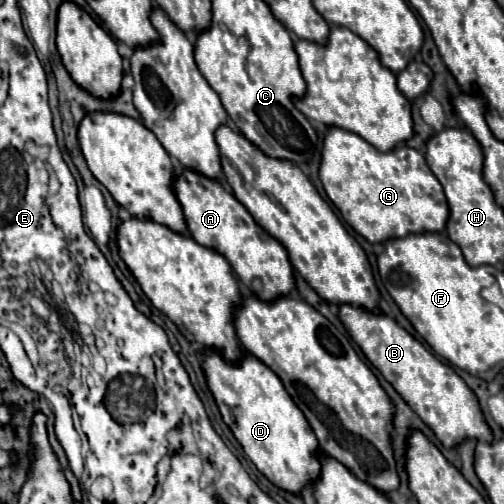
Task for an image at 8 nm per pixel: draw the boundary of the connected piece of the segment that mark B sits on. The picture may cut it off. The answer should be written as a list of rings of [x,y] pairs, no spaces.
[[[340,305],[340,321],[362,349],[366,359],[384,375],[384,379],[400,393],[400,397],[420,415],[420,419],[436,433],[444,447],[454,447],[462,439],[492,441],[492,433],[482,417],[480,405],[468,385],[452,367],[438,361],[420,341],[402,329],[386,313],[374,313],[366,307]]]

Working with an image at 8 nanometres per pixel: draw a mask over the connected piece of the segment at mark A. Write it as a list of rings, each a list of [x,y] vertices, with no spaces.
[[[184,167],[174,179],[174,193],[192,239],[222,253],[244,285],[252,285],[252,281],[258,279],[262,283],[262,289],[258,291],[260,299],[270,301],[280,295],[288,295],[294,289],[294,269],[284,247],[252,219],[248,209],[230,191],[226,191],[218,179],[210,179]]]

